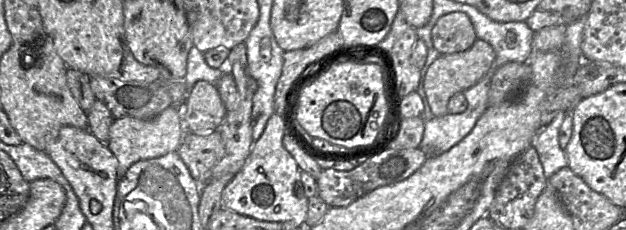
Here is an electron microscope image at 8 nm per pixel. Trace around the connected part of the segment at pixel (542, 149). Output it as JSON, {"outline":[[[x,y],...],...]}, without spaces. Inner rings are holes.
{"outline":[[[558,114],[533,140],[533,147],[539,155],[547,180],[558,170],[568,166],[565,151],[559,144],[559,130],[564,117],[565,114]]]}

